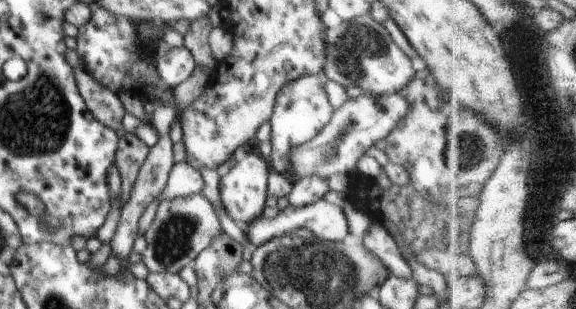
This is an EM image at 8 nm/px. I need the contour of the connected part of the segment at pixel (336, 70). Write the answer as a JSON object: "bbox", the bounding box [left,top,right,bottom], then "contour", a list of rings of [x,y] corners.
{"bbox":[323,19,416,96],"contour":[[[373,19],[342,20],[338,25],[326,28],[324,41],[326,63],[323,71],[330,81],[342,87],[360,87],[364,94],[373,96],[394,95],[416,77],[410,57],[394,43],[383,24]]]}

